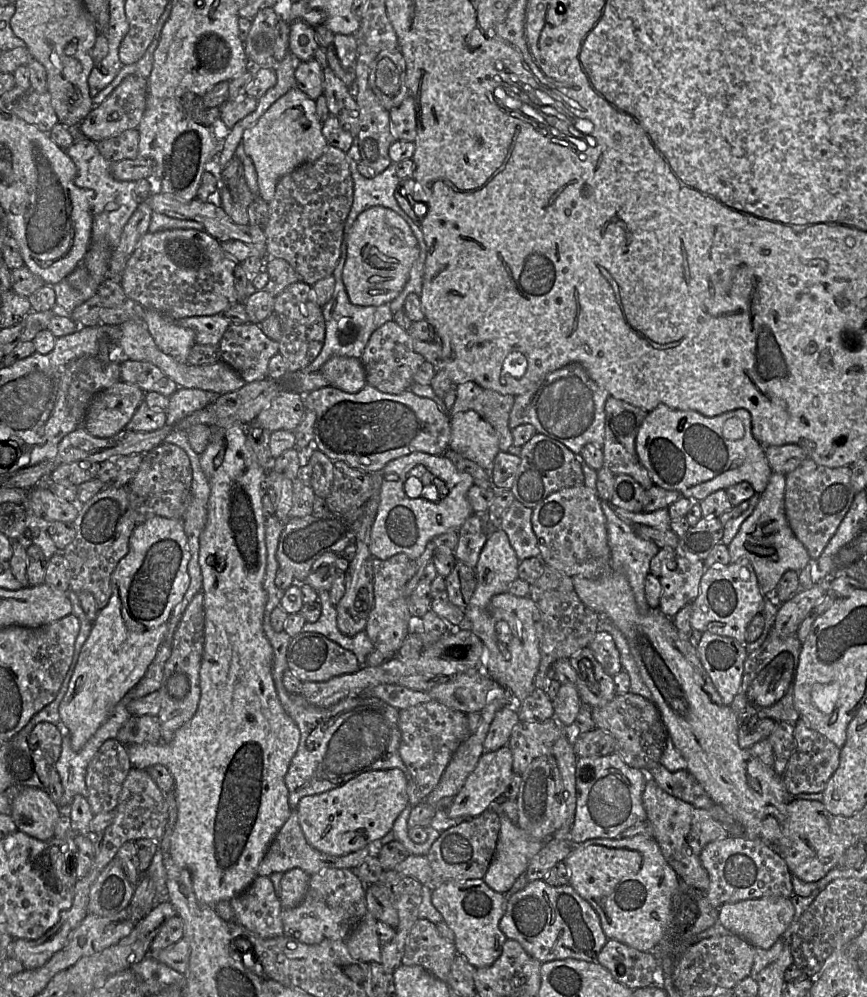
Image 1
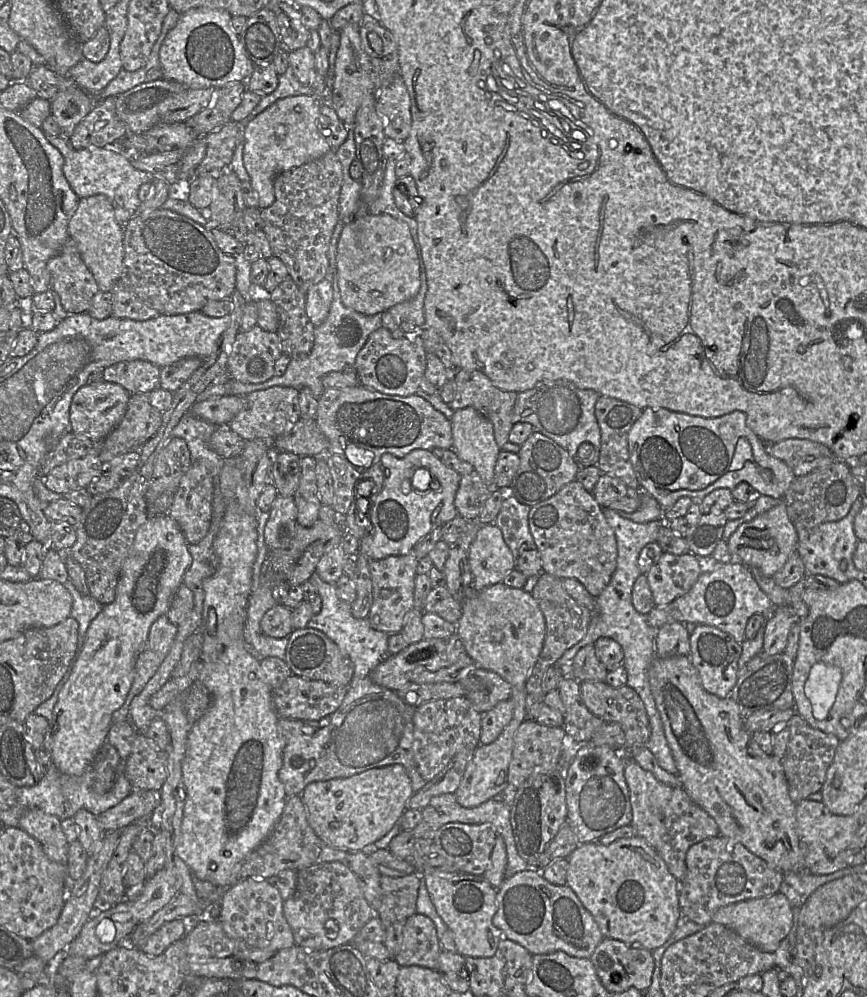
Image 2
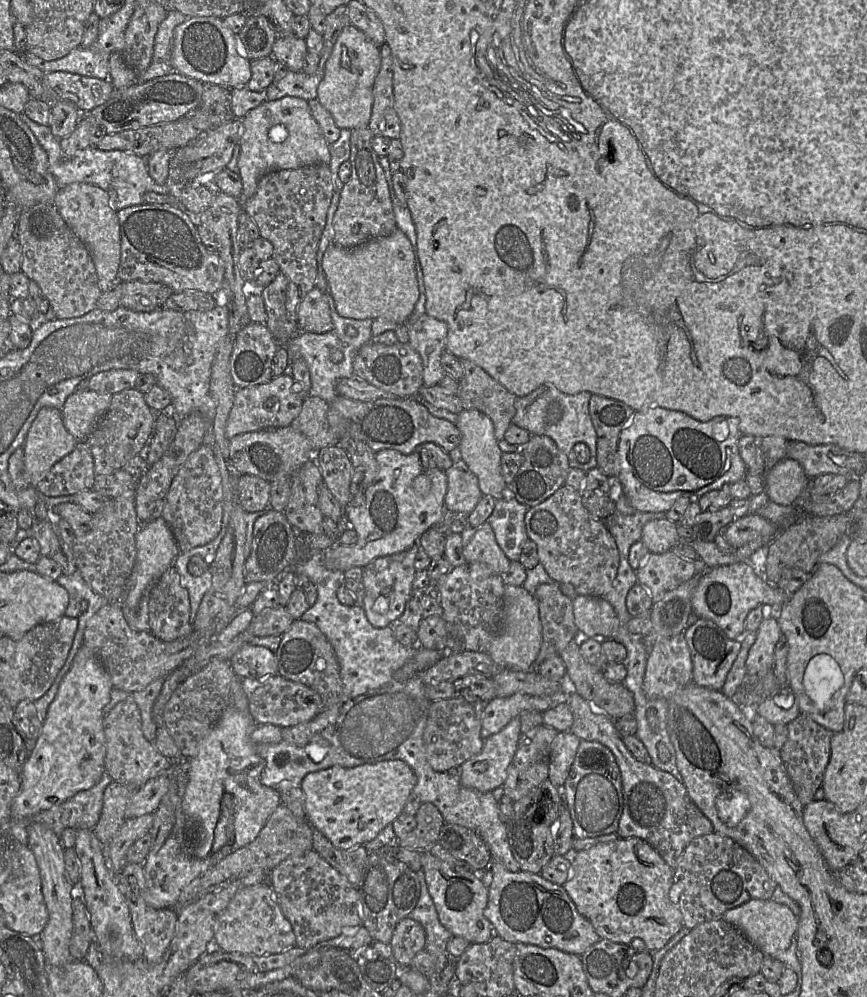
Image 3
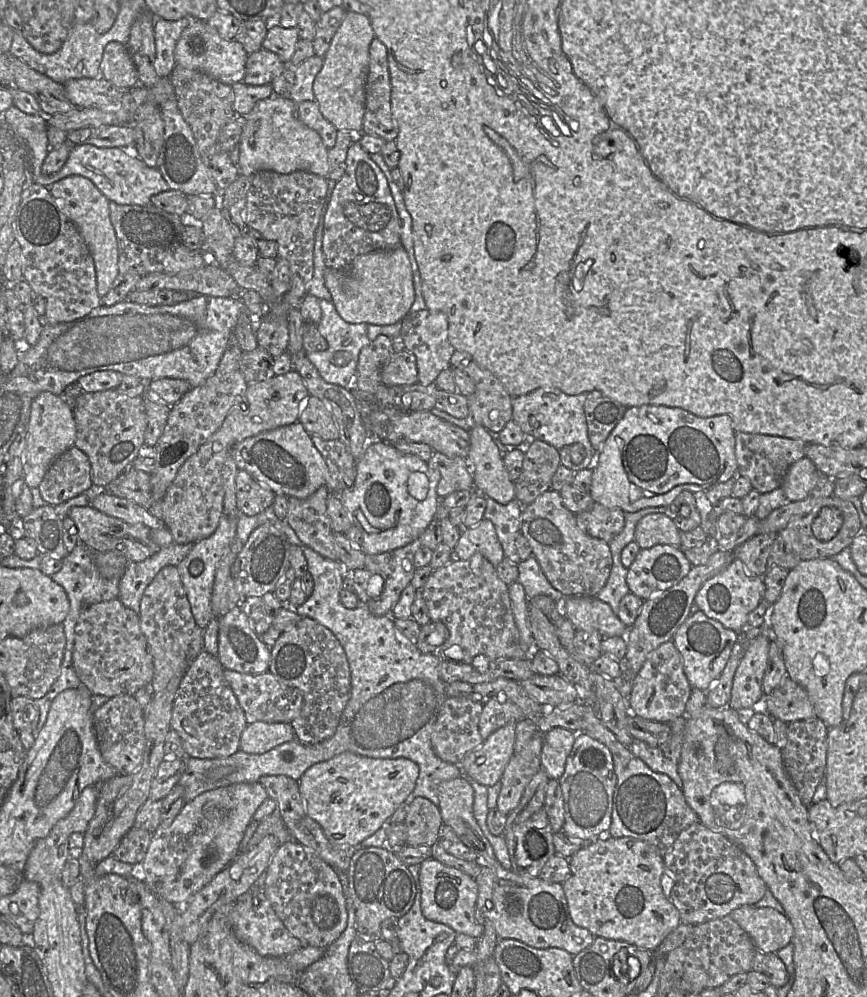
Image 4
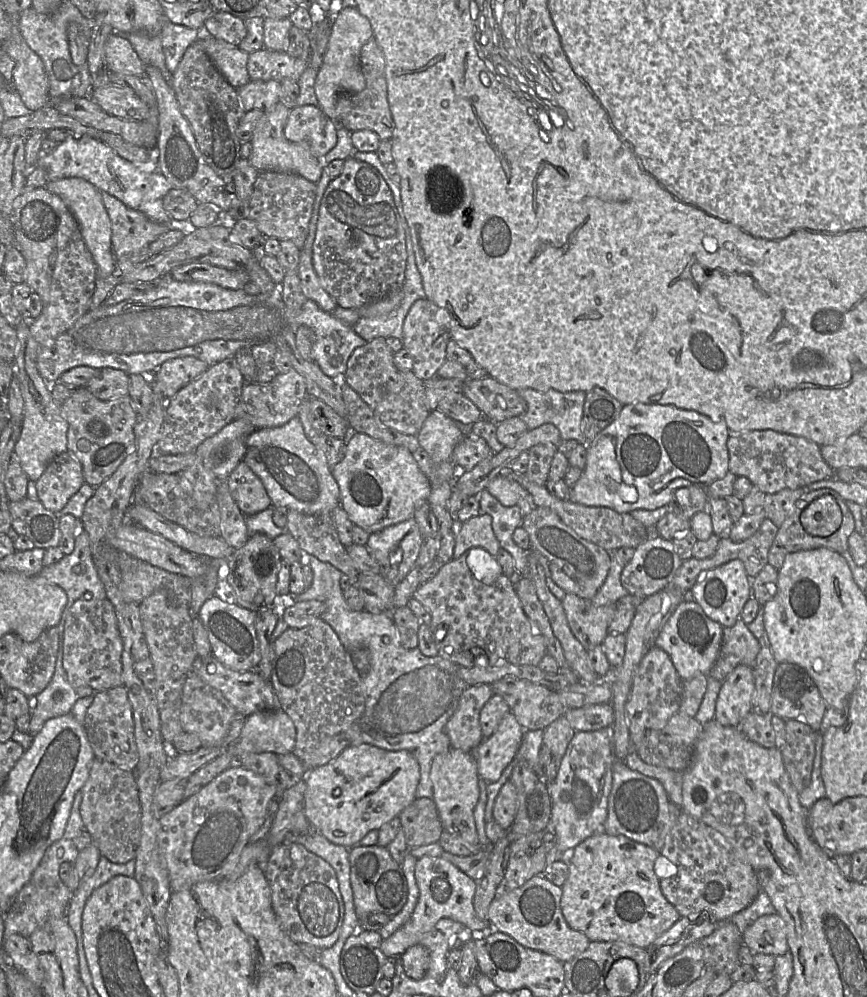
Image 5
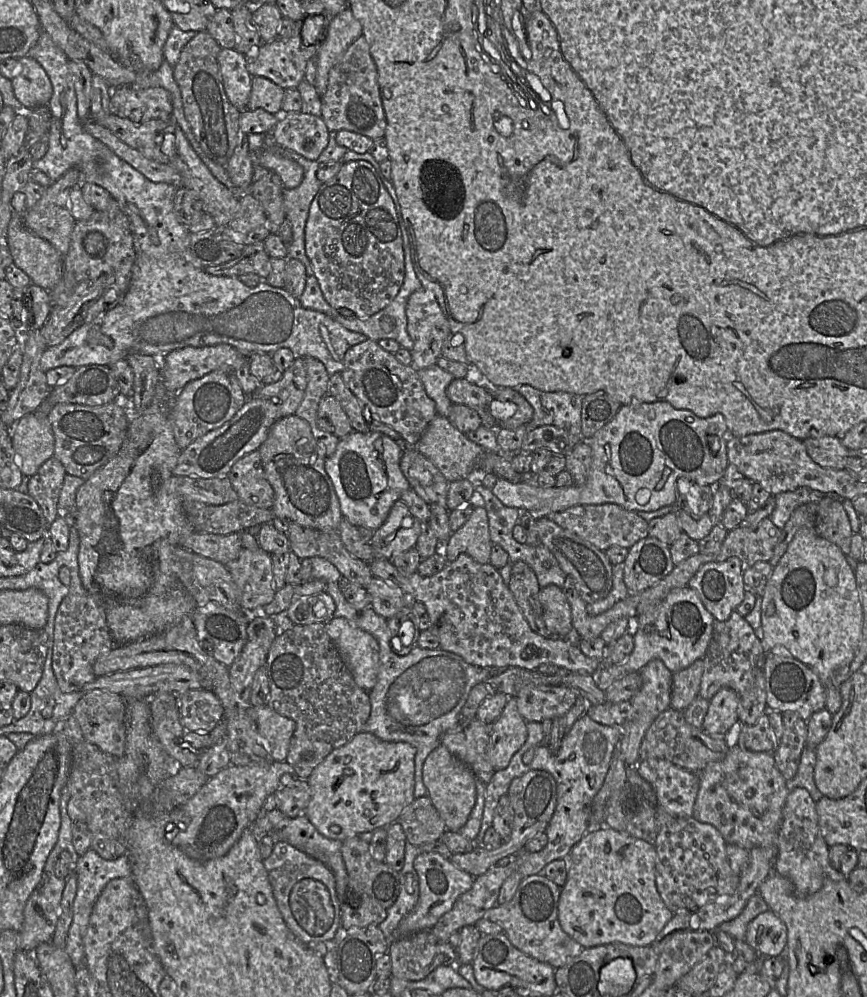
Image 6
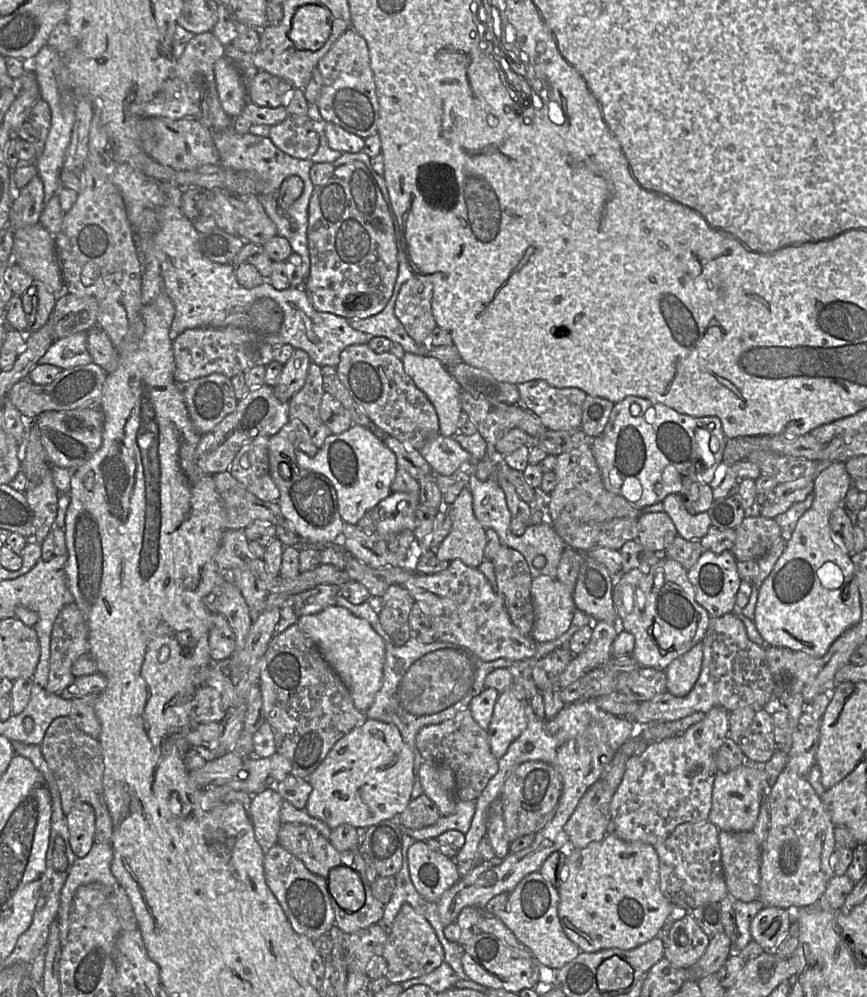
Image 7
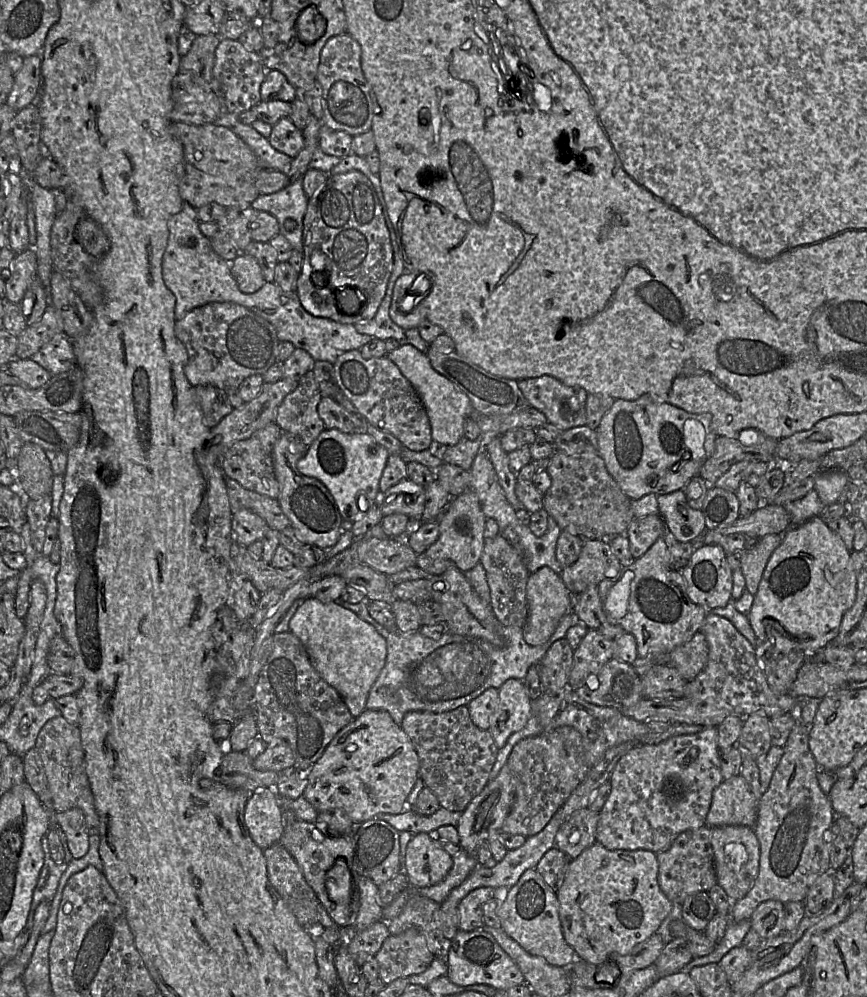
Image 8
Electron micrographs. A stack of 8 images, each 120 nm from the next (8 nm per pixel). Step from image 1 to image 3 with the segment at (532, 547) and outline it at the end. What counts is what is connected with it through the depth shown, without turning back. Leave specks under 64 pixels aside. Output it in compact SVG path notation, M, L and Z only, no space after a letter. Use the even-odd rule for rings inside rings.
M515 498L498 499L487 519L498 545L510 561L519 561L522 544L529 539L525 528L525 514L529 508Z

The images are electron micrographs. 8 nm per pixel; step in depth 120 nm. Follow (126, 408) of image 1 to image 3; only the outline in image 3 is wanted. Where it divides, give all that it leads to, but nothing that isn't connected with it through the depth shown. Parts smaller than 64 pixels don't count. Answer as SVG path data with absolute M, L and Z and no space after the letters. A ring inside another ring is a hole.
M89 389L75 391L66 399L61 411L63 423L77 442L86 440L98 419L109 408L111 399L111 394Z

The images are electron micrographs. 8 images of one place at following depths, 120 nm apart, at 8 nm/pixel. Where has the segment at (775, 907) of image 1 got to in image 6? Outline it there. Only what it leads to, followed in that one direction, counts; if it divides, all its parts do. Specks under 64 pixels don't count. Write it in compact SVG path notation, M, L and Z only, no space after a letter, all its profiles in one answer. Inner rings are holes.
M768 910L749 923L745 941L762 957L785 956L787 928L774 912Z

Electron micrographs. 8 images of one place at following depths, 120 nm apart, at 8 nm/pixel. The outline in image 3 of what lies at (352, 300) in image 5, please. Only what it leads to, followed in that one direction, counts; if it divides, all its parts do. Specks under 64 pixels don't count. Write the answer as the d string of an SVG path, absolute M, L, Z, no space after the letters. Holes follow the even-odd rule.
M368 127L352 130L349 158L352 174L343 185L333 219L333 244L342 248L354 248L373 238L388 236L397 229L385 173L371 146L373 137Z

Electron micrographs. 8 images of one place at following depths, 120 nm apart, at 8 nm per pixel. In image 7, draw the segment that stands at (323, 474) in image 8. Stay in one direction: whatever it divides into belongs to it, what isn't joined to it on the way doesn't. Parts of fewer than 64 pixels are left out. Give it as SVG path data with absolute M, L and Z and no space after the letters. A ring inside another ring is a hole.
M353 424L340 434L329 435L314 456L297 452L298 464L307 470L323 475L333 485L338 511L345 523L357 524L365 513L388 497L396 476L396 456L368 427Z

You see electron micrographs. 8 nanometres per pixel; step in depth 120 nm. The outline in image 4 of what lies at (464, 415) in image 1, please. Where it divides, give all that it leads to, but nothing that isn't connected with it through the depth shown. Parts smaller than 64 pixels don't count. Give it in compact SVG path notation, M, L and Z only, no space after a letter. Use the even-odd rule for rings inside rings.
M480 425L469 430L467 461L471 466L475 488L500 504L515 499L515 484L509 478L500 453L489 431Z

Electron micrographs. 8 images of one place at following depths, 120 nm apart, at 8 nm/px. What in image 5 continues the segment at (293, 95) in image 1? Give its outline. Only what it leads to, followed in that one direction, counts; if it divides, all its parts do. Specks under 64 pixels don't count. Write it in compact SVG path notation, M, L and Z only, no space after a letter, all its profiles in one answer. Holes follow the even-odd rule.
M278 102L269 111L265 111L258 121L250 140L252 152L248 160L258 171L281 171L299 174L307 180L317 183L322 175L324 163L315 157L306 141L290 142L284 135L284 127L290 109Z

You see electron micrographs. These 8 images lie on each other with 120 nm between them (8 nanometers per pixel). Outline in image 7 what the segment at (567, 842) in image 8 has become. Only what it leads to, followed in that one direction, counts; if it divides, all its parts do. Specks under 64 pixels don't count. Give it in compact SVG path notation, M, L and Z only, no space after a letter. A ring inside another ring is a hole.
M603 779L586 791L564 826L570 848L582 849L611 831L610 804L614 793Z

